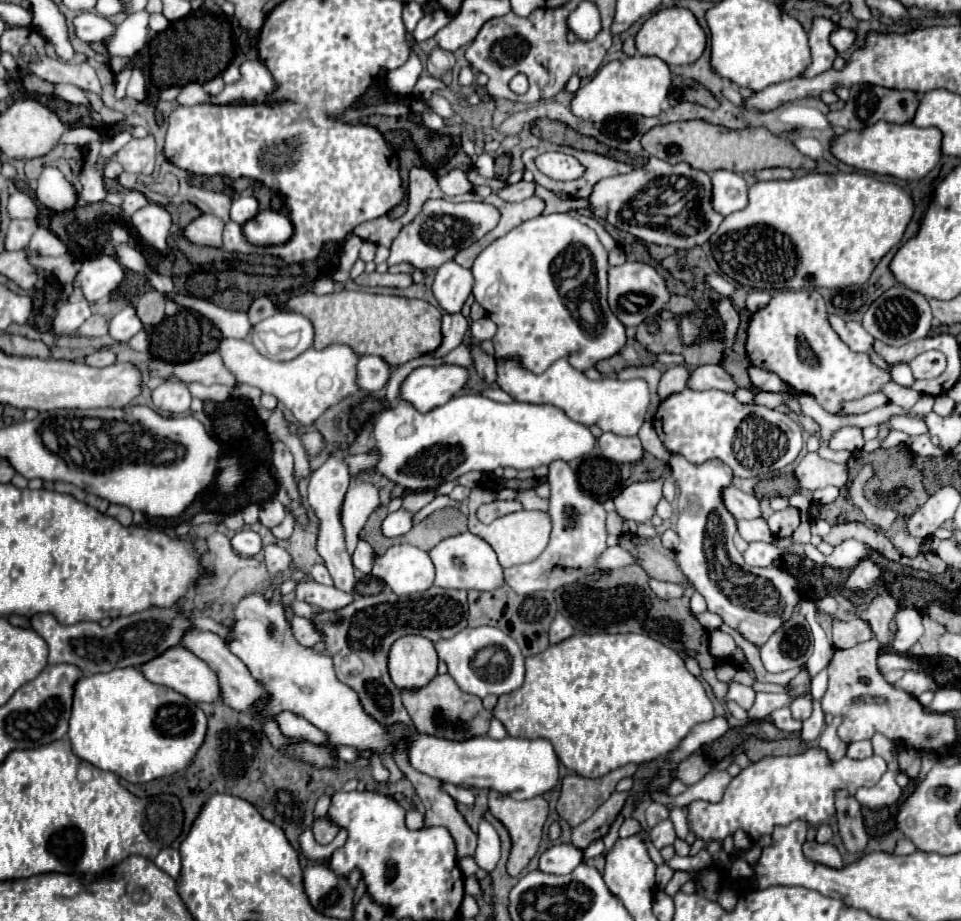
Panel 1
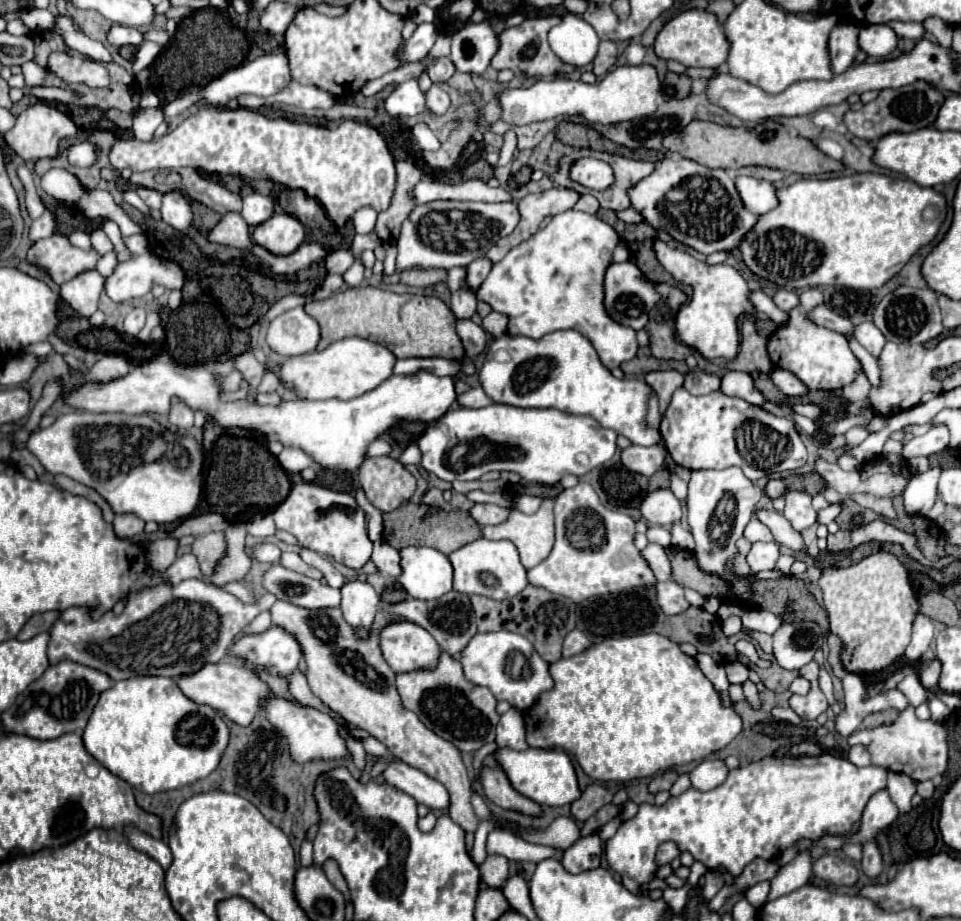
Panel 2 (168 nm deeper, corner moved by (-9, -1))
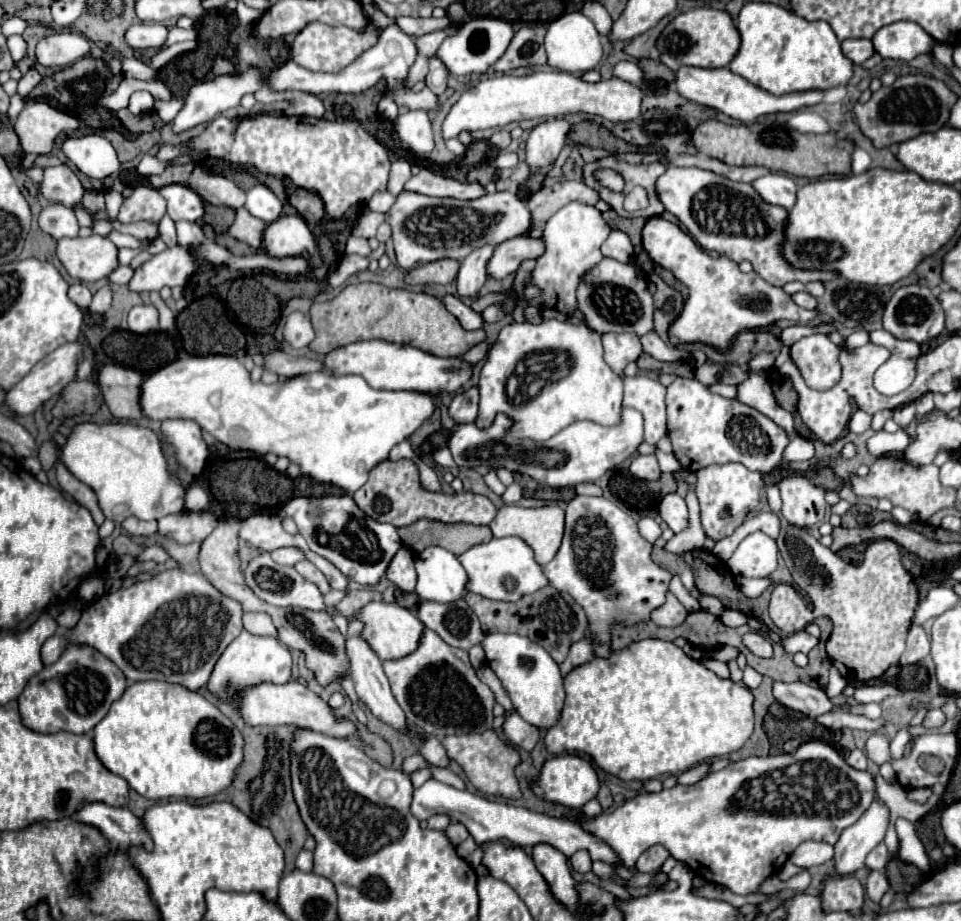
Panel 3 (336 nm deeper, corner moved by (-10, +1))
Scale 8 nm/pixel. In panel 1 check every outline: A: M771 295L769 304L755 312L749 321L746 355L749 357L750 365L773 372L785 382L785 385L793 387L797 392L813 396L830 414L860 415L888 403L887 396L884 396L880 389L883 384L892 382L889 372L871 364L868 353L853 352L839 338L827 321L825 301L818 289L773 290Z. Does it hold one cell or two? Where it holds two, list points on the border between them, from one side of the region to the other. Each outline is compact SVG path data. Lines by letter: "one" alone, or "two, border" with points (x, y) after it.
A: two, border (879, 391), (872, 391), (859, 398), (845, 400), (836, 413)

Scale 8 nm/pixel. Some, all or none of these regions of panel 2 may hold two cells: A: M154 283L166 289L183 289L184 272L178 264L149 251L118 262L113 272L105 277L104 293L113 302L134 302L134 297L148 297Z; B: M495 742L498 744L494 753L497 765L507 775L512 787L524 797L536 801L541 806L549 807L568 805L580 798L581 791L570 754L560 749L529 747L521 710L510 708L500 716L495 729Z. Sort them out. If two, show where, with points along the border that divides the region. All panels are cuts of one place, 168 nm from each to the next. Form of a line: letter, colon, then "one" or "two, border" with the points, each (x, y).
A: one
B: two, border (498, 747), (509, 746), (516, 750), (529, 747)

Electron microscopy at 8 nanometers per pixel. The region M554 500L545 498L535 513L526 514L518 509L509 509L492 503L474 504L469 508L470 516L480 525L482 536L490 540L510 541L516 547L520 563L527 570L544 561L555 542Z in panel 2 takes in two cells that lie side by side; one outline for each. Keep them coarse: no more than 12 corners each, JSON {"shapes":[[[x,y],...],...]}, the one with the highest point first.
{"shapes":[[[554,500],[535,513],[511,508],[504,523],[481,527],[490,540],[510,541],[527,570],[555,542]],[[492,503],[471,506],[480,527],[504,523],[511,509]]]}

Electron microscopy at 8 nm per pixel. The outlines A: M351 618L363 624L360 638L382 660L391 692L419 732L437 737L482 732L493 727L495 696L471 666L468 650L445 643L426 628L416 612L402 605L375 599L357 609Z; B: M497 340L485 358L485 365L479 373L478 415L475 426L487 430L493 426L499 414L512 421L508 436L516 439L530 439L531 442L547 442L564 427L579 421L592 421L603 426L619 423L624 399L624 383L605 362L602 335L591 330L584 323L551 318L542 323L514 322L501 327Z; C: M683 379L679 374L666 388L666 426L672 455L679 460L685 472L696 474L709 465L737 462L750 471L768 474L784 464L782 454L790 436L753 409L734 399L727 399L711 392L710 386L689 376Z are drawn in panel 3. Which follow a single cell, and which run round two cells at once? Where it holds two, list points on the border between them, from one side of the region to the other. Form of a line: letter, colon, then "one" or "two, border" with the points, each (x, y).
A: two, border (425, 627), (419, 635), (418, 643), (411, 652), (399, 658), (382, 660)
B: one
C: one

